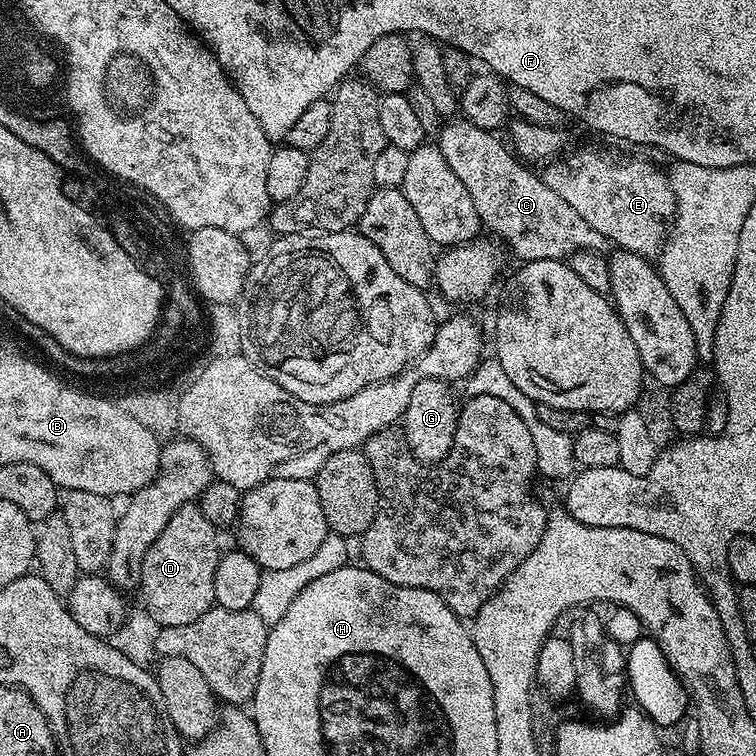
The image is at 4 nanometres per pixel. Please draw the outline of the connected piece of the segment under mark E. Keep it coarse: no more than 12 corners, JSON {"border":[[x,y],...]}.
{"border":[[596,148],[546,186],[609,245],[659,257],[676,214],[667,171]]}

